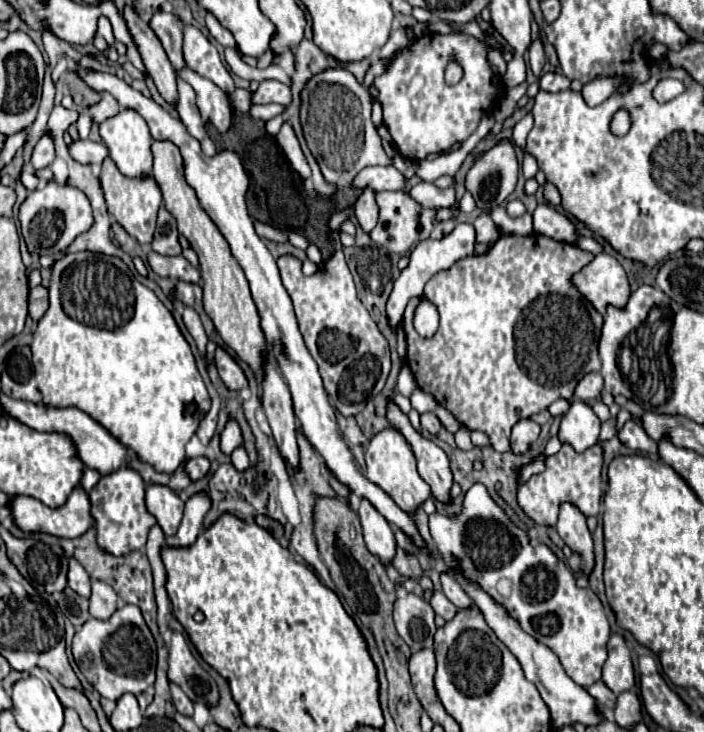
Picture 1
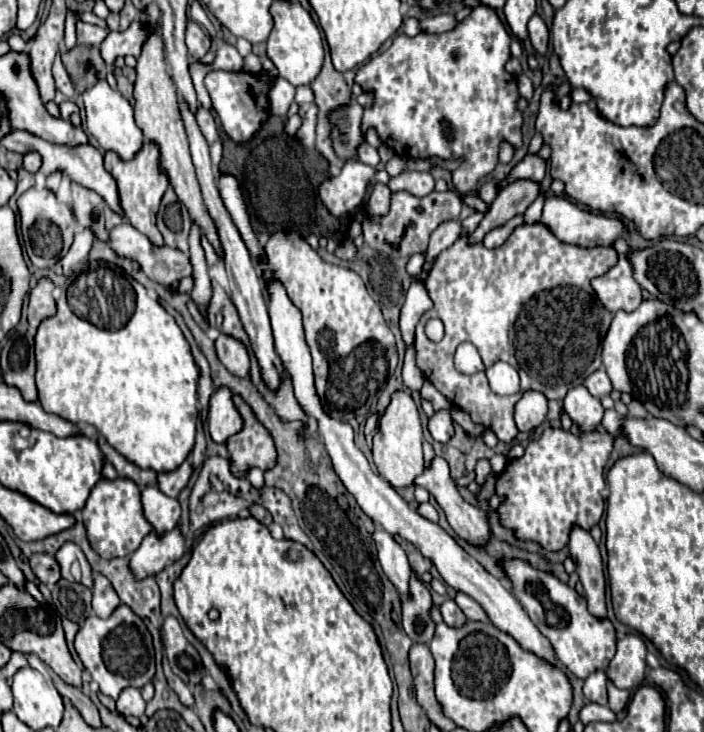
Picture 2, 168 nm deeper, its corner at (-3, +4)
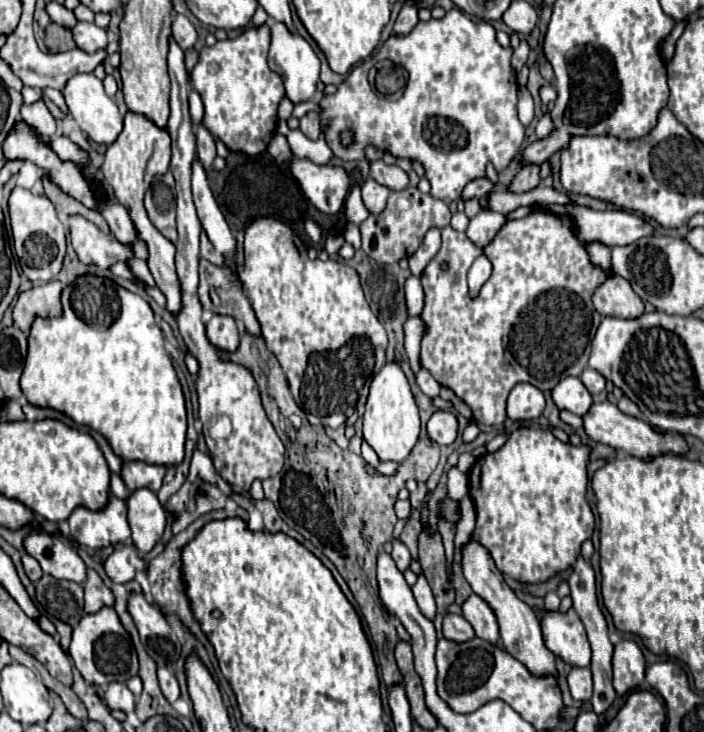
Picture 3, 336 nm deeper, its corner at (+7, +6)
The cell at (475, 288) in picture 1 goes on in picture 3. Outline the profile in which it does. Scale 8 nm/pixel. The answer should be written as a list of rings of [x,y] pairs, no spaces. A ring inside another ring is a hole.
[[[532,211],[530,215],[522,217],[522,219],[516,219],[516,221],[508,221],[500,231],[498,235],[494,237],[494,241],[490,241],[486,247],[476,247],[468,237],[466,233],[458,233],[454,231],[452,227],[444,227],[442,229],[442,247],[438,251],[438,255],[428,263],[428,267],[424,269],[422,273],[422,287],[424,287],[424,295],[426,295],[426,303],[424,303],[424,311],[422,311],[422,319],[428,327],[424,339],[422,339],[422,353],[420,353],[420,359],[422,359],[422,367],[426,367],[432,377],[444,385],[444,387],[450,387],[472,411],[474,411],[474,421],[480,423],[480,425],[492,425],[492,427],[498,427],[506,421],[506,397],[510,393],[510,389],[516,385],[516,383],[532,383],[536,385],[538,389],[542,391],[552,391],[560,379],[568,377],[568,375],[580,375],[584,369],[586,369],[586,363],[588,363],[588,355],[590,355],[590,343],[592,343],[592,337],[600,325],[600,313],[596,311],[594,315],[594,305],[592,305],[592,293],[596,291],[598,285],[602,285],[606,281],[606,275],[600,273],[600,269],[596,269],[596,265],[592,265],[588,261],[588,253],[584,253],[584,247],[572,237],[570,233],[570,227],[560,221],[558,217],[550,215],[550,213],[540,213],[540,211]],[[480,255],[486,255],[488,261],[492,263],[492,275],[490,279],[482,285],[482,291],[476,299],[470,299],[468,297],[468,285],[466,285],[466,273],[472,265],[472,261]],[[446,261],[448,263],[448,271],[442,271],[440,263]]]

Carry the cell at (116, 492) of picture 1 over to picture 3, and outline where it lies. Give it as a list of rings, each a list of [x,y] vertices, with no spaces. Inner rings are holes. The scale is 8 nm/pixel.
[[[118,497],[112,499],[106,509],[90,511],[78,507],[70,517],[70,537],[88,549],[102,549],[114,543],[126,543],[130,529],[126,521],[126,503]]]

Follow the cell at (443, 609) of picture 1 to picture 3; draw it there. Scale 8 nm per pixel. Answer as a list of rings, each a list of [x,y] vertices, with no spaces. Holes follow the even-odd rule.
[[[446,615],[444,617],[444,637],[454,641],[454,643],[466,643],[466,641],[472,641],[476,637],[472,625],[462,617],[462,615]]]

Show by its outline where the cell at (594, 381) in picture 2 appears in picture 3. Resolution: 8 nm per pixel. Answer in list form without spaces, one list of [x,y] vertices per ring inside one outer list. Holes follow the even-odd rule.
[[[590,367],[584,369],[584,373],[580,375],[580,379],[582,379],[582,383],[586,385],[586,389],[588,389],[594,397],[598,397],[598,395],[604,391],[604,387],[606,387],[606,379],[604,379],[600,373],[596,373],[594,369],[590,369]]]

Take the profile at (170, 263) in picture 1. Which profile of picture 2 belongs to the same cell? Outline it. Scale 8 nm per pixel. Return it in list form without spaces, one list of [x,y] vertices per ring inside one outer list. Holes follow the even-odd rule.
[[[126,221],[110,231],[110,245],[118,255],[138,261],[148,279],[160,285],[172,285],[192,273],[190,255],[166,245],[156,247]]]

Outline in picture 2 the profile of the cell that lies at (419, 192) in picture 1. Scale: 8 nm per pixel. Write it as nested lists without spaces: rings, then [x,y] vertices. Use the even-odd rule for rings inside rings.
[[[404,171],[396,179],[390,179],[388,187],[392,191],[406,191],[416,197],[426,197],[434,191],[434,177],[430,173],[420,171]]]

